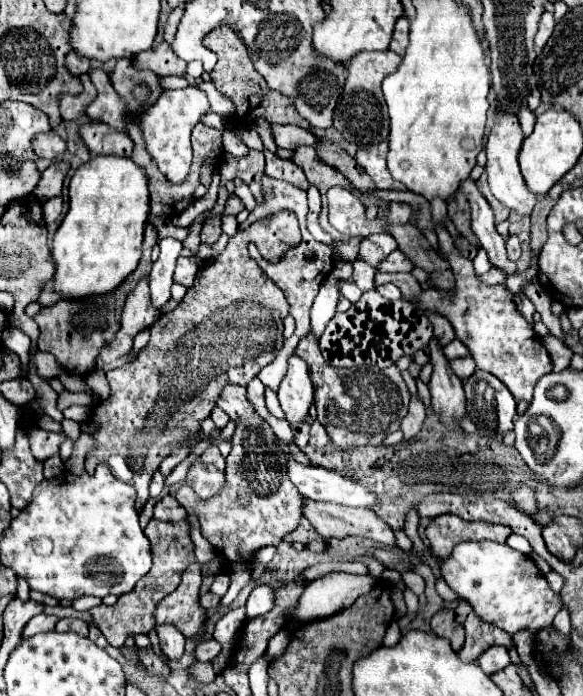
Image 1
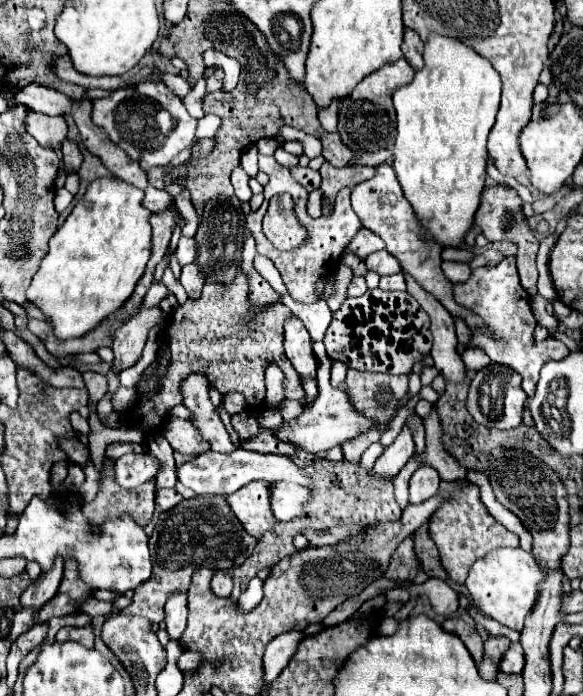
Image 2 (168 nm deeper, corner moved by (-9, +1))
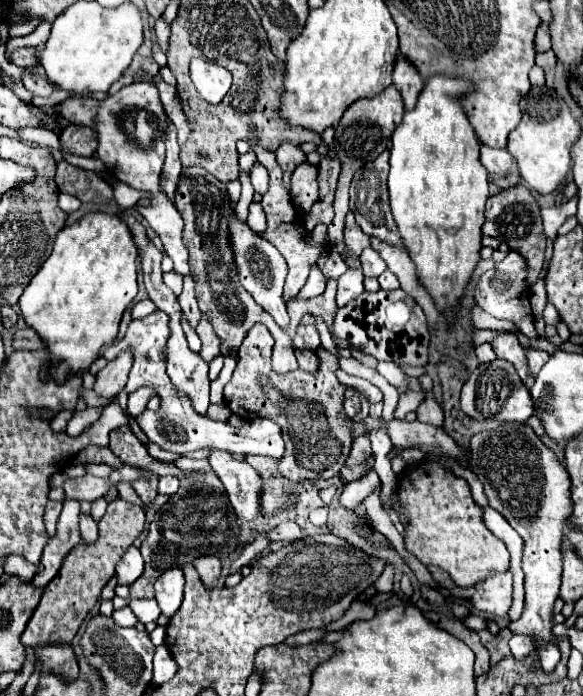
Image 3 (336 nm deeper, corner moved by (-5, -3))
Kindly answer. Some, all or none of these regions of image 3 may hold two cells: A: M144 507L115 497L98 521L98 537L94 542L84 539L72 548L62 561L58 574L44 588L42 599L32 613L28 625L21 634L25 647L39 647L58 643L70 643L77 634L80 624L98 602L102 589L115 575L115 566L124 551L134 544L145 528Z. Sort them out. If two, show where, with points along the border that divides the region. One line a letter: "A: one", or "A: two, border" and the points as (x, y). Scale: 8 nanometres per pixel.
A: one

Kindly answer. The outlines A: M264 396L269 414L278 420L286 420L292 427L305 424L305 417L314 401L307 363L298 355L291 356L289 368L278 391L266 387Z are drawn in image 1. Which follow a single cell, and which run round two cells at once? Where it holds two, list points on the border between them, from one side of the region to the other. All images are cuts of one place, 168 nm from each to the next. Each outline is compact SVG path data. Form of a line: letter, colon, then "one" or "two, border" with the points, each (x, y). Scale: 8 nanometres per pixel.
A: two, border (276, 392), (279, 406), (284, 419)

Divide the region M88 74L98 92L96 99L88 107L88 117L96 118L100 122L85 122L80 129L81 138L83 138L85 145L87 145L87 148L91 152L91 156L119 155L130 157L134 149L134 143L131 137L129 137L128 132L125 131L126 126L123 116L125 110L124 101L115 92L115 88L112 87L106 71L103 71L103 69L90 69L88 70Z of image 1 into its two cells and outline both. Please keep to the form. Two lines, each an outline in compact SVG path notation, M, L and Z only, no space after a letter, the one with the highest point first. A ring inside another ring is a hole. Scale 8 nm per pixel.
M90 69L88 74L98 92L96 99L88 107L88 117L96 118L110 127L125 131L123 116L125 104L112 87L108 73L103 69Z
M85 122L80 129L81 138L94 155L119 155L130 157L134 143L128 132L120 131L106 123Z

